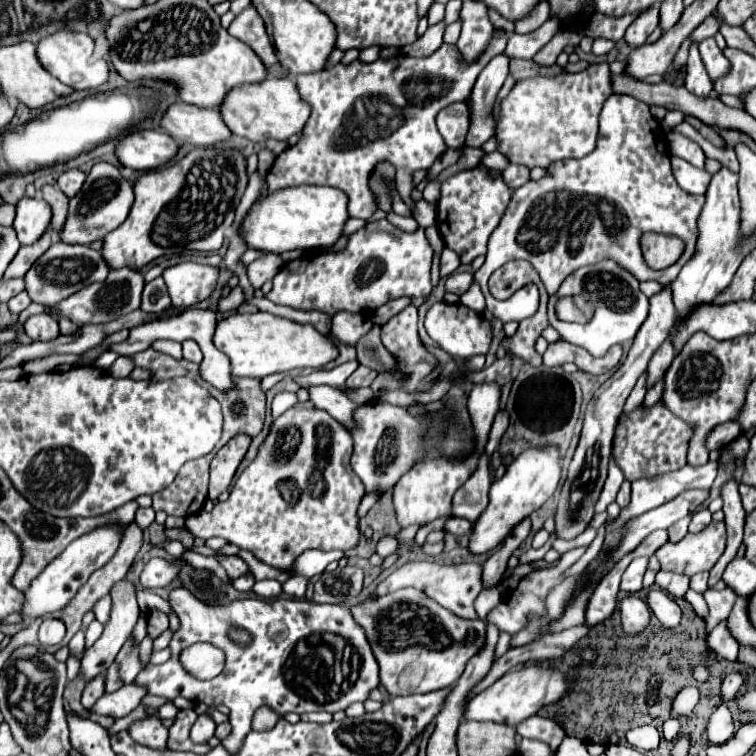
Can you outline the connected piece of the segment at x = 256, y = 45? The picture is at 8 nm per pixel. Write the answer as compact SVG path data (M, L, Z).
M250 6L248 10L244 10L240 16L234 18L234 22L230 24L228 32L242 40L244 44L248 44L250 48L254 48L254 52L258 54L258 58L264 62L266 68L278 64L278 58L274 54L274 48L272 48L272 42L266 34L266 28L264 28L264 22L260 20L260 16L254 12L254 6Z

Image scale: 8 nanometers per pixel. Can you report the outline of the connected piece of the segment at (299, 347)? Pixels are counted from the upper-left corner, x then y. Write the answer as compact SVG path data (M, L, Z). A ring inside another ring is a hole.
M268 312L230 314L218 322L214 344L230 358L234 376L254 378L264 378L268 374L288 372L294 368L322 368L338 356L334 340L320 334L312 324L298 324Z

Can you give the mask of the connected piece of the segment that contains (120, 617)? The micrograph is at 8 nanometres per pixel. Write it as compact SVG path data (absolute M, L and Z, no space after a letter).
M120 580L112 586L110 590L110 598L112 598L112 612L110 612L110 620L108 624L104 626L104 632L102 636L94 642L94 646L86 648L84 650L84 656L82 656L82 662L80 662L80 676L88 682L92 678L96 678L98 674L104 674L110 664L114 662L114 658L118 656L120 648L126 644L126 640L130 638L134 626L136 626L136 620L140 616L140 608L136 604L136 586L128 580Z

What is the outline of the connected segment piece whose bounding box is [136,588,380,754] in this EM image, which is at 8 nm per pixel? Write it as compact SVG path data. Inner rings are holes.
M176 588L168 598L180 618L180 630L170 642L170 660L140 670L136 684L148 686L154 696L174 700L182 696L192 702L224 704L230 708L232 732L222 746L230 754L238 754L246 734L252 728L254 712L264 704L280 718L288 712L338 712L354 702L366 702L370 692L380 686L378 664L368 646L362 626L358 626L348 606L310 604L306 600L260 600L244 598L222 606L206 606L190 590ZM230 622L242 626L252 640L246 646L230 642ZM196 642L208 642L226 654L224 670L208 682L188 674L180 664L180 652ZM306 680L306 688L304 688Z

